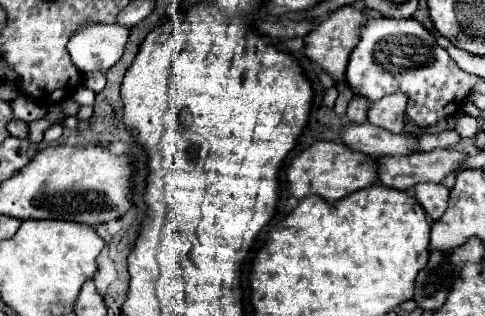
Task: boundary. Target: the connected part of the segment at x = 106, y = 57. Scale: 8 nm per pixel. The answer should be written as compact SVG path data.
M116 23L88 25L70 39L68 51L80 73L108 71L122 57L126 41L128 29Z

